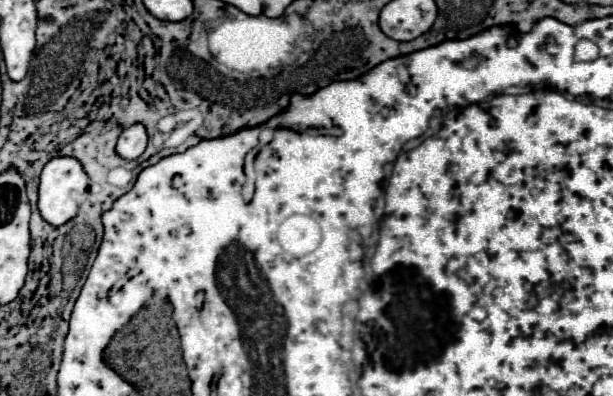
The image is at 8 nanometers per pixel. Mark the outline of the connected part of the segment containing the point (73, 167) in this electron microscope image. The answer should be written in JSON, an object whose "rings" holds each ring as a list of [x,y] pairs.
{"rings":[[[74,157],[50,159],[40,175],[38,209],[42,217],[60,227],[78,213],[78,199],[88,189],[88,175]]]}

